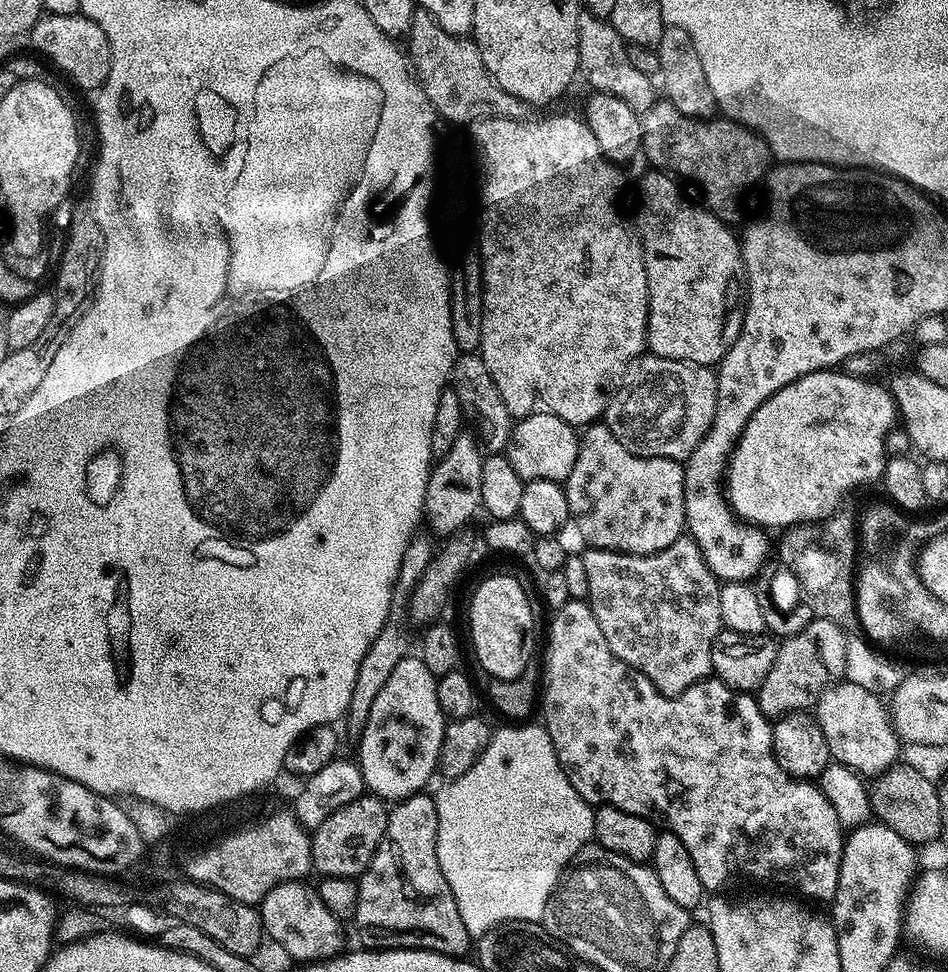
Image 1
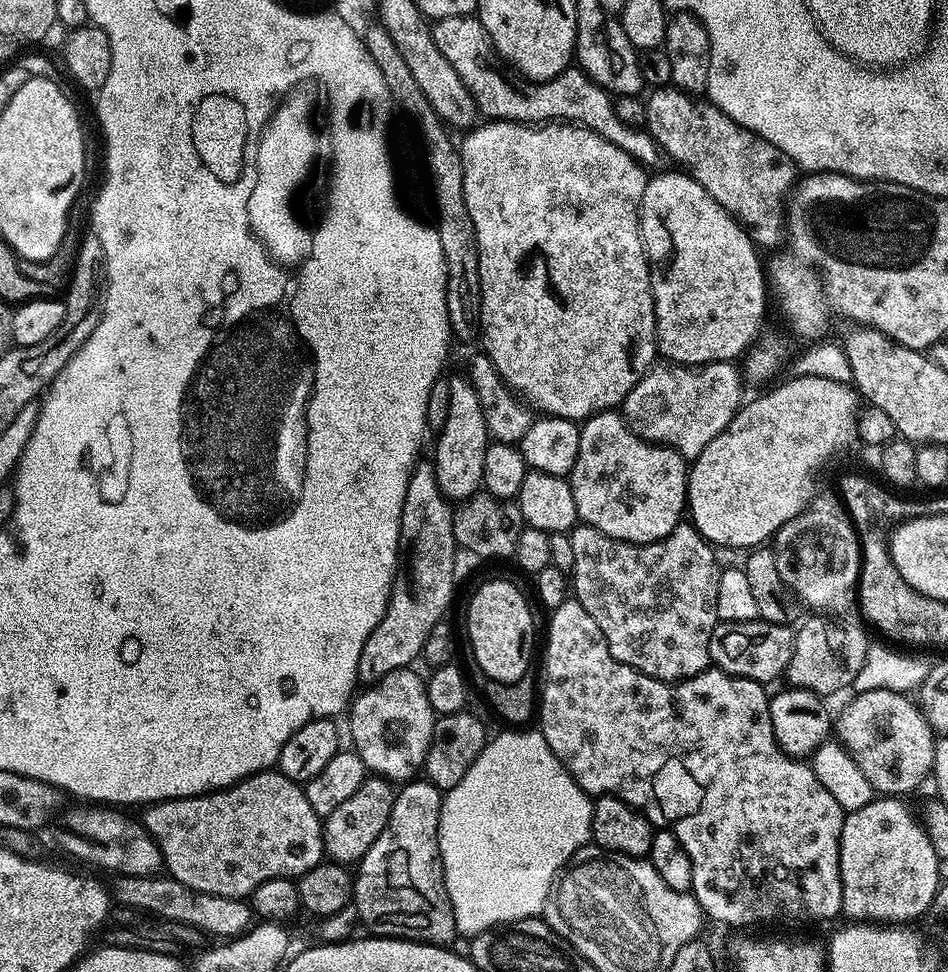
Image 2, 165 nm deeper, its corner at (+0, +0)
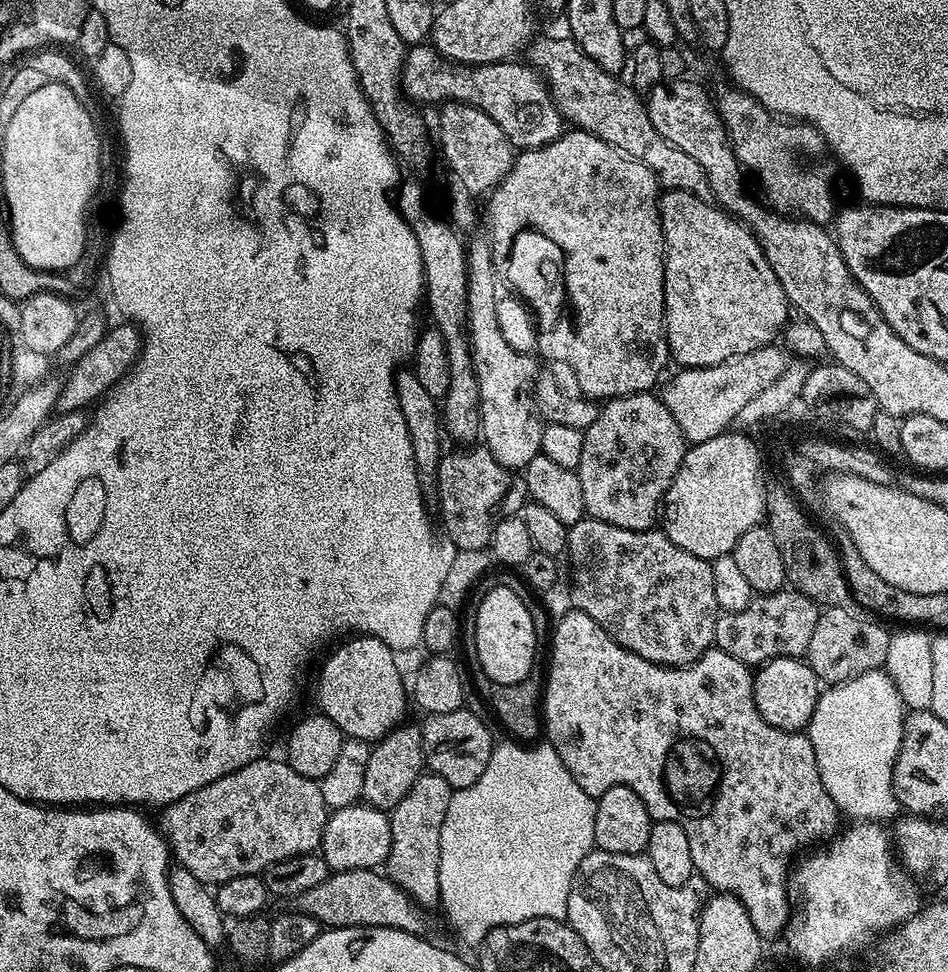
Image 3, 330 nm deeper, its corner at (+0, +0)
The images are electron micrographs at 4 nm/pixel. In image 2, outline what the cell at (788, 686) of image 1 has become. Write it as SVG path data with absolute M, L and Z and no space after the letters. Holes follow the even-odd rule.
M812 614L801 628L795 629L793 653L786 671L787 683L793 688L805 688L821 698L828 698L831 692L852 688L862 662L866 662L866 650L870 637L860 624L846 625L829 615Z

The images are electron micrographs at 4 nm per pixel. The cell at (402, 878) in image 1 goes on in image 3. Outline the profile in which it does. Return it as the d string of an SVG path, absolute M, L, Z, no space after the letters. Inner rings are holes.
M422 774L414 786L410 786L406 798L390 812L392 845L386 861L386 875L425 910L440 904L440 839L453 791L440 776Z

